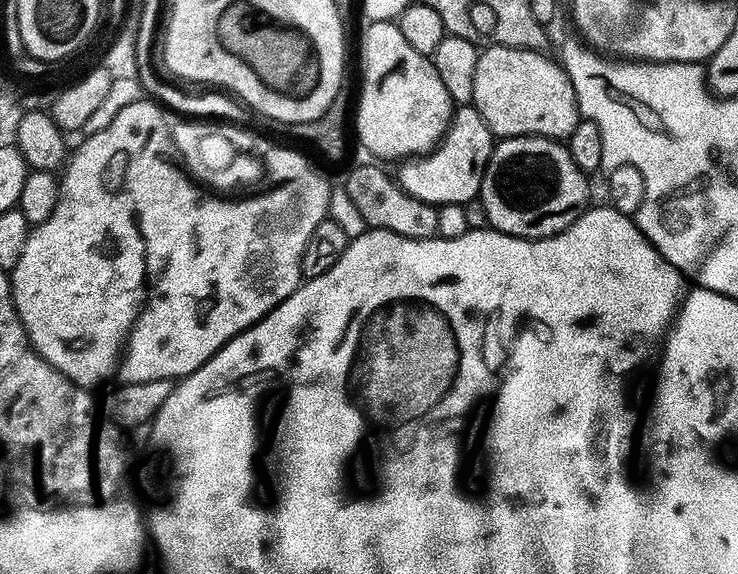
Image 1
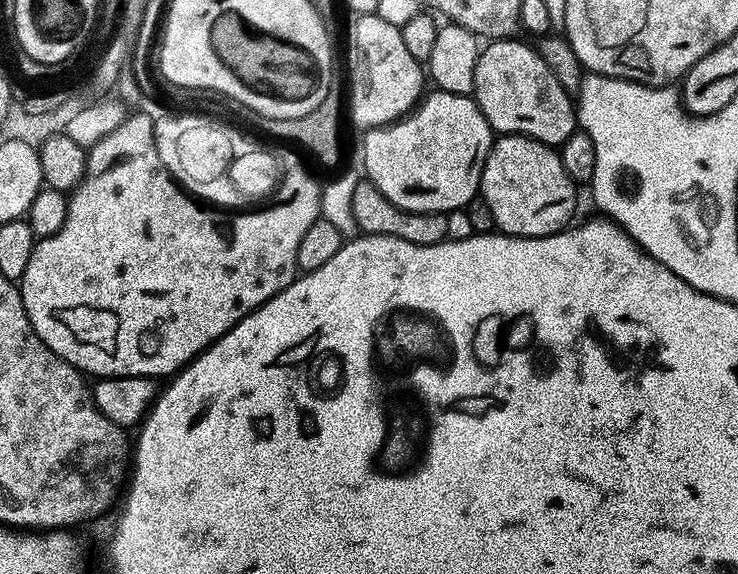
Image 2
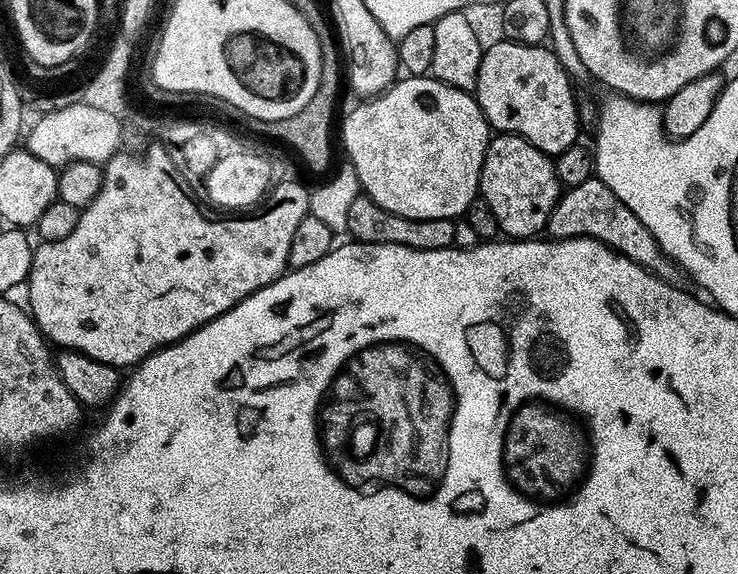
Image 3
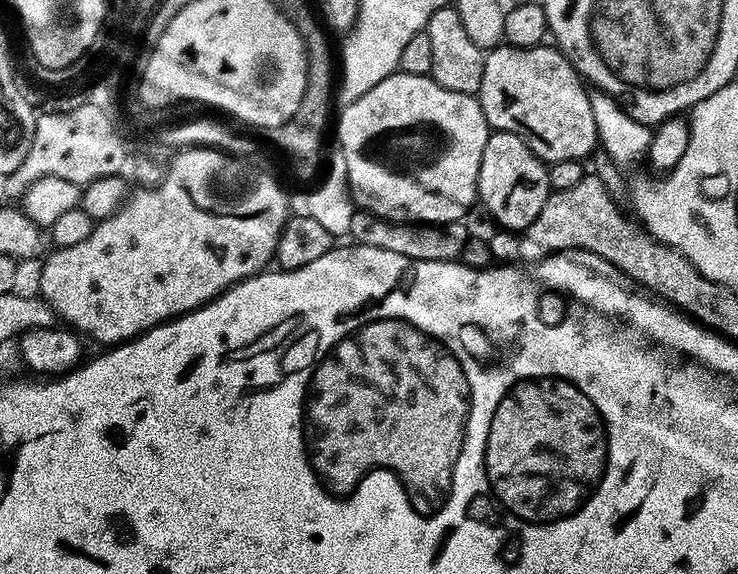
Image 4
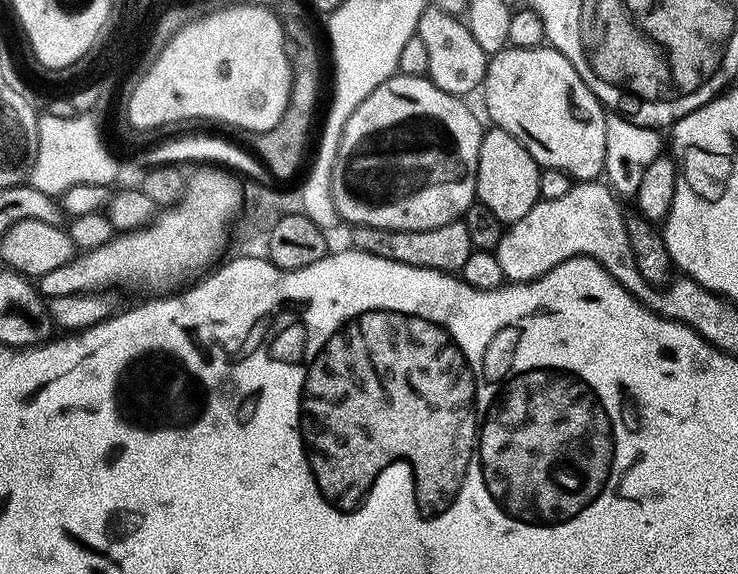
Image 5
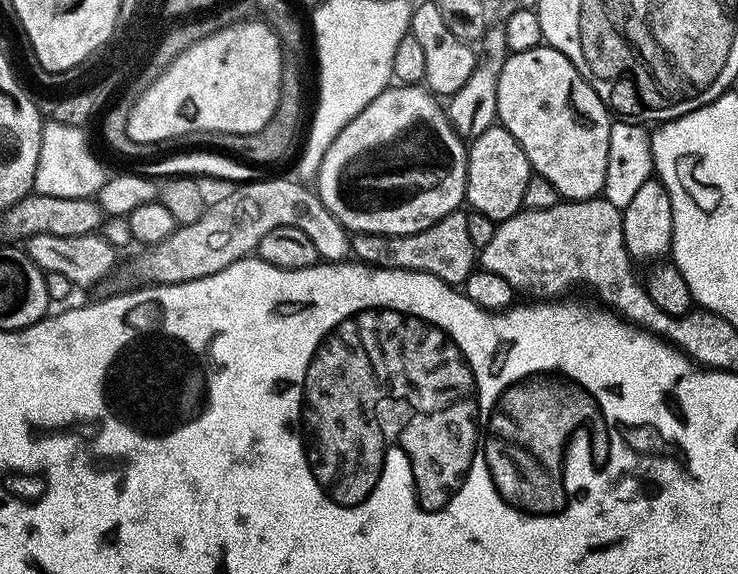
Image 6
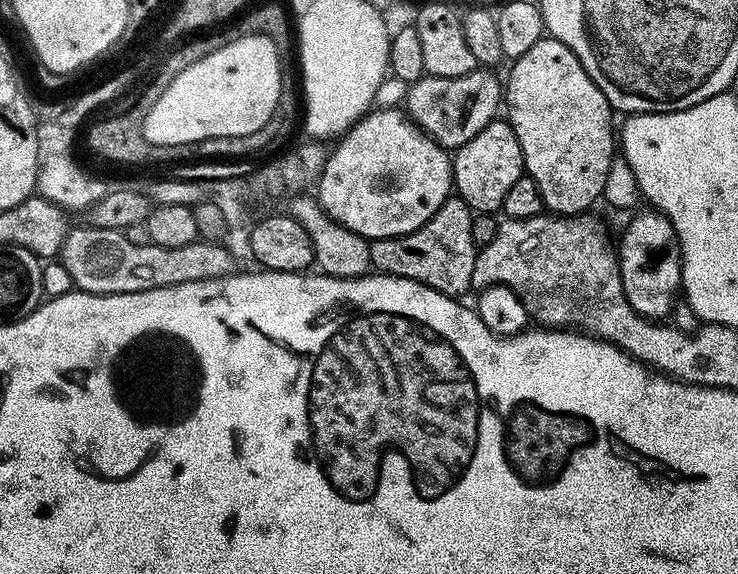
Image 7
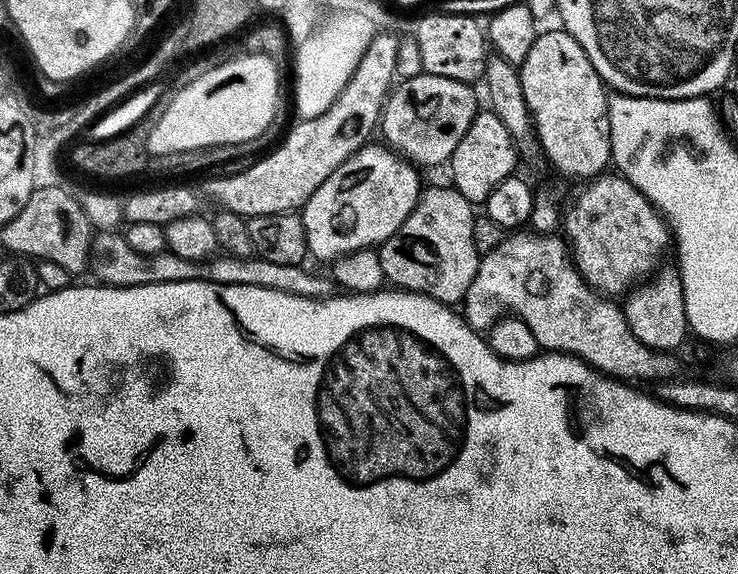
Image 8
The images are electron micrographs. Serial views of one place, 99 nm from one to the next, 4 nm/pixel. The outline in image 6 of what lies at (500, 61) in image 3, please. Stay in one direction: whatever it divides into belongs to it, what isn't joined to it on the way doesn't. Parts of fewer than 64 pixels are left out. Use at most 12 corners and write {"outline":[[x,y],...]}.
{"outline":[[556,48],[508,55],[496,120],[564,200],[604,191],[613,117]]}

